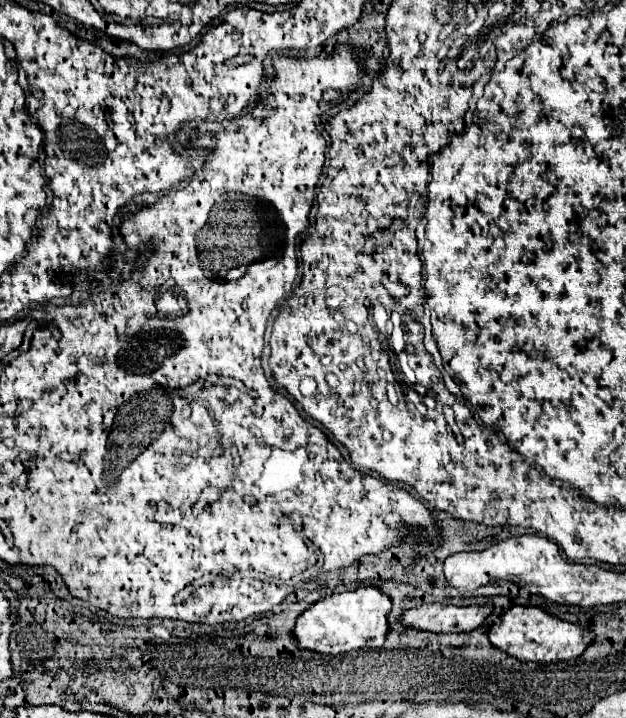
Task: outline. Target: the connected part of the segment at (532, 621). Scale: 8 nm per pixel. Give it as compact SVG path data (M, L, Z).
M512 606L492 624L488 638L496 648L522 662L550 664L582 656L582 652L586 652L586 648L592 644L594 632L588 626L570 624L560 618L554 618L536 606Z

